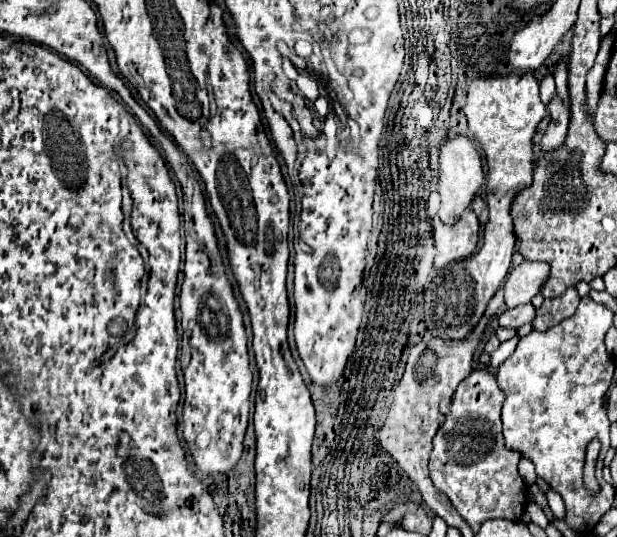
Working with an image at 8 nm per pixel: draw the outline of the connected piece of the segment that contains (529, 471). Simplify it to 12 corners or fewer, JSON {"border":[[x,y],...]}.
{"border":[[527,457],[519,461],[519,473],[527,481],[533,485],[535,465]]}

